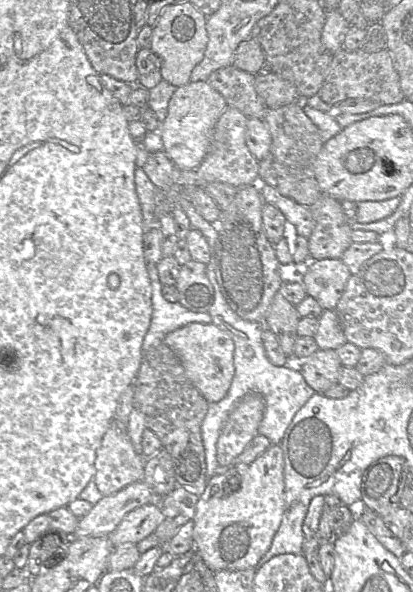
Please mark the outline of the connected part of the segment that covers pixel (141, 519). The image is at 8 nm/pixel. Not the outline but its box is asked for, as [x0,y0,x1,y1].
[109,503,163,546]

